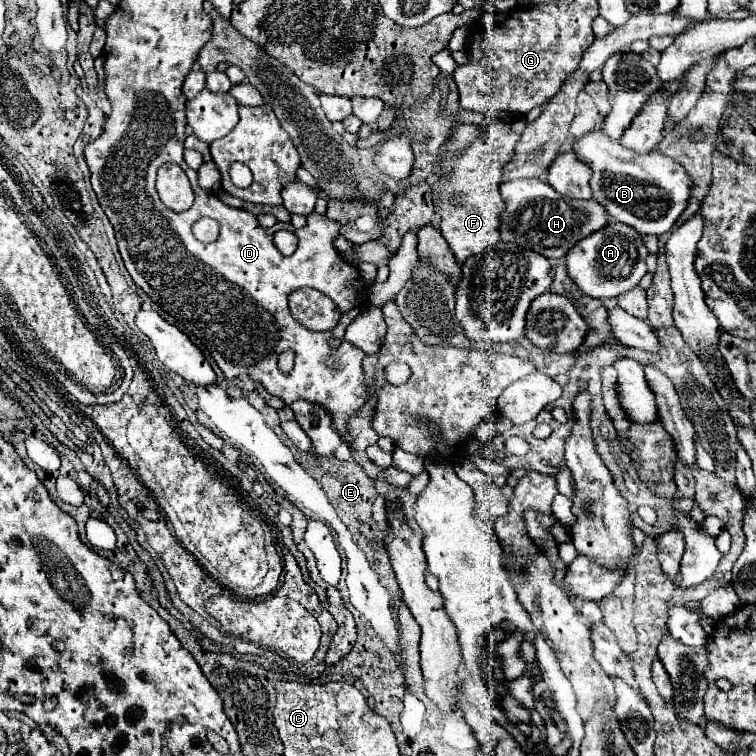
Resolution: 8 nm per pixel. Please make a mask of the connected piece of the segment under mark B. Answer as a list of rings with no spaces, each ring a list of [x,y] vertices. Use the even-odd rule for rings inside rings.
[[[592,130],[582,138],[576,138],[572,142],[572,150],[592,172],[590,188],[594,192],[594,200],[602,204],[614,220],[636,228],[640,236],[660,236],[668,232],[686,208],[692,180],[672,158],[658,152],[630,152],[630,148],[624,148],[618,140],[608,138],[600,130]]]

